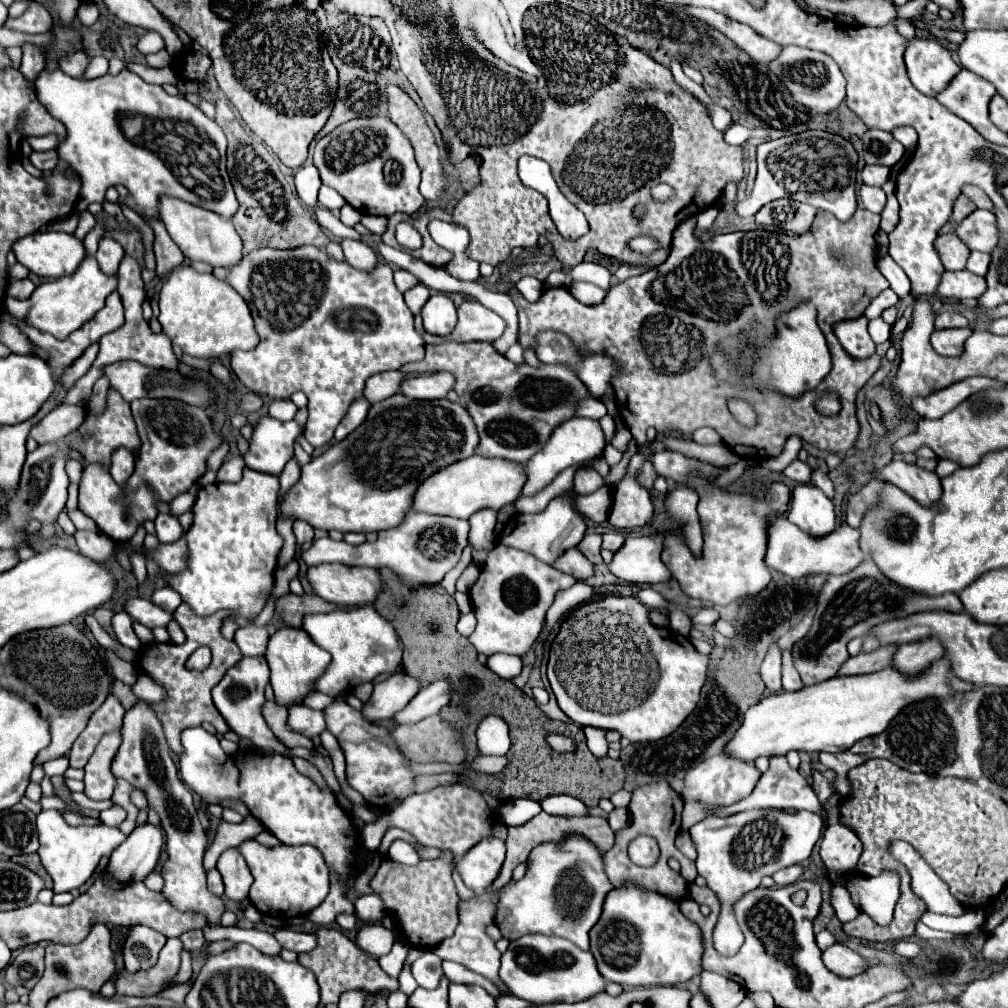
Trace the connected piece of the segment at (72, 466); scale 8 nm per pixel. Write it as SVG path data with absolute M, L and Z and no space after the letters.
M69 458L69 460L67 460L67 464L65 464L65 468L67 468L67 476L69 476L69 480L71 480L71 482L75 482L75 484L79 484L79 480L81 480L81 472L83 472L81 464L79 464L77 460Z

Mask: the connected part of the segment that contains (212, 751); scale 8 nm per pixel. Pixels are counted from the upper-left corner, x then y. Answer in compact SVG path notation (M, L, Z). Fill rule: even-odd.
M201 726L197 728L185 728L181 732L181 744L183 744L183 754L179 758L179 770L183 782L195 790L199 796L203 796L209 804L219 804L221 800L227 798L239 798L239 768L237 768L237 758L227 756L223 748L219 746L219 740L203 730ZM215 794L215 796L209 796Z

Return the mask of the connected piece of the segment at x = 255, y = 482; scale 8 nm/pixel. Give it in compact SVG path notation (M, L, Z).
M251 468L243 470L241 482L205 486L193 506L193 524L187 532L189 568L179 576L165 574L167 586L175 588L199 616L209 616L229 608L239 616L253 620L267 604L267 592L273 586L277 554L283 538L275 528L279 478Z

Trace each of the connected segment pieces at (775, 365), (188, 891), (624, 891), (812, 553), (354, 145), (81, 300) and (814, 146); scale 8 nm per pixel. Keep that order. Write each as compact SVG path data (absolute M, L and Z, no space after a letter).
M809 302L799 304L791 312L781 314L775 326L777 338L769 342L767 350L761 350L763 358L753 366L751 382L757 388L773 388L787 396L801 396L807 390L815 390L831 370L831 354L825 336L817 326L817 310Z
M139 700L135 706L131 706L131 710L125 712L121 736L123 742L113 760L113 774L117 778L125 778L145 794L147 802L157 810L161 818L161 828L165 832L169 858L163 862L161 868L161 876L165 882L161 894L171 902L173 908L199 912L207 918L207 924L219 924L227 908L223 900L219 896L213 896L205 886L203 854L207 850L207 832L197 818L191 792L177 776L177 768L171 760L171 750L165 740L163 726L145 700Z
M637 886L615 888L607 894L603 914L591 928L591 954L607 982L621 986L681 984L701 974L701 932L687 920L679 904L659 892Z
M769 516L765 562L773 570L779 570L791 578L803 578L809 574L841 576L851 572L851 568L859 566L859 562L863 560L867 560L867 554L859 548L859 530L847 524L837 526L835 532L829 532L827 536L815 538L815 536L807 536L803 530L791 524L787 516Z
M385 116L357 118L341 124L317 142L313 158L321 182L335 188L361 214L413 214L425 200L419 192L419 166L413 156L413 146Z
M85 256L85 260L79 264L79 268L71 276L61 276L55 280L49 280L35 288L35 292L27 300L15 300L13 296L5 294L3 306L9 310L9 314L27 320L31 326L35 326L41 332L49 332L57 340L65 340L73 330L85 324L95 312L99 312L105 304L105 298L117 290L117 274L105 274L95 256Z
M809 130L799 136L787 136L779 140L767 140L757 146L757 178L751 196L743 202L735 202L737 216L753 216L761 206L775 198L789 198L807 202L819 210L835 214L839 220L849 220L855 214L855 172L857 152L849 140L823 132Z

